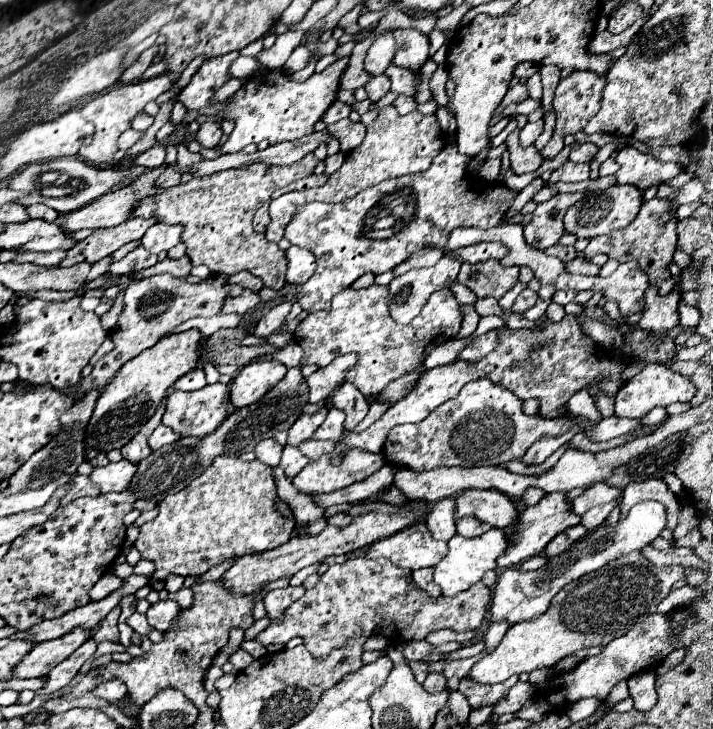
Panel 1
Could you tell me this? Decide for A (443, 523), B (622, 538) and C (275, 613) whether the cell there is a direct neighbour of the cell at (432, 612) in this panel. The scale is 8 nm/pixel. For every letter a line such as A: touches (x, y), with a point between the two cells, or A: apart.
A: apart
B: touches (488, 605)
C: touches (287, 609)

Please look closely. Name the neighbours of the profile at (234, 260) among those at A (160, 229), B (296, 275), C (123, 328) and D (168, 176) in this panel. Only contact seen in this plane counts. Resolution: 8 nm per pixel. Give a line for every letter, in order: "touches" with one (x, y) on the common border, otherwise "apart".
A: touches (175, 223)
B: touches (286, 267)
C: touches (220, 273)
D: touches (169, 187)

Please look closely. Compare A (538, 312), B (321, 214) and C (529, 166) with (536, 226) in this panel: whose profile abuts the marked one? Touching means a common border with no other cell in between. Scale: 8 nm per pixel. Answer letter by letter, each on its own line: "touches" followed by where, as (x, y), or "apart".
A: apart
B: touches (529, 222)
C: apart

